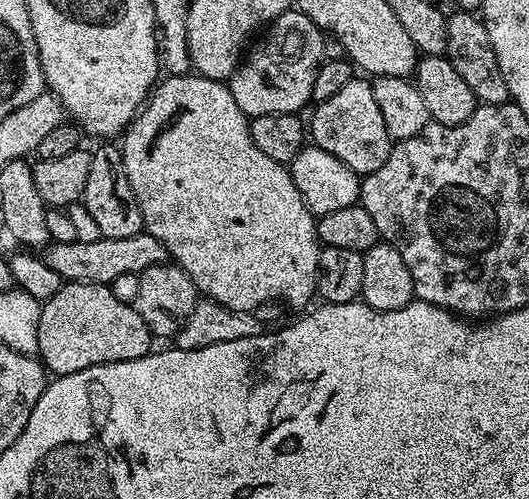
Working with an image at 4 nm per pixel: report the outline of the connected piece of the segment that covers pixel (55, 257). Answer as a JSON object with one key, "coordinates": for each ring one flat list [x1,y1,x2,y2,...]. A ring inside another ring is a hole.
{"coordinates":[[148,234,136,237,116,237,115,239,100,238,87,243,55,243,51,242,45,248,44,258,56,273,60,273,63,281,71,283,104,283,116,281,123,273,141,275,144,269,148,269,157,263,167,262,168,256,164,245,156,241,156,237]]}

